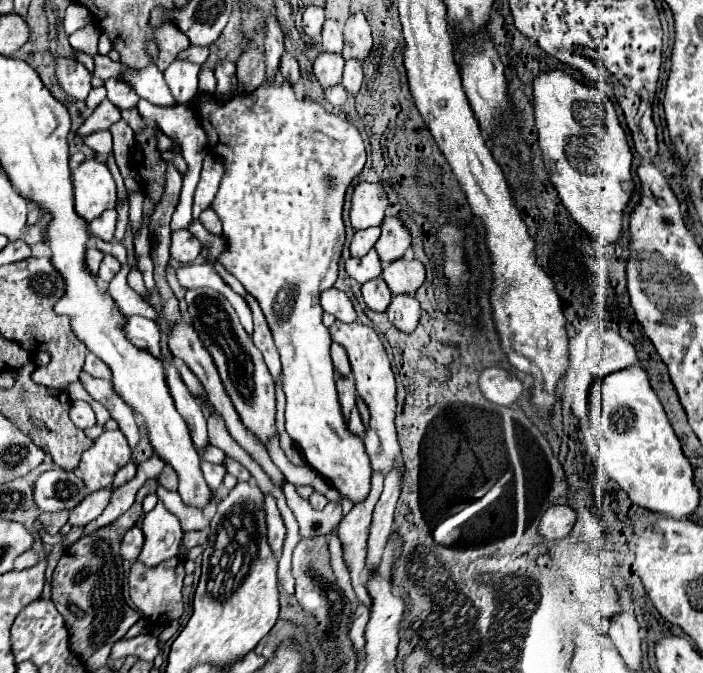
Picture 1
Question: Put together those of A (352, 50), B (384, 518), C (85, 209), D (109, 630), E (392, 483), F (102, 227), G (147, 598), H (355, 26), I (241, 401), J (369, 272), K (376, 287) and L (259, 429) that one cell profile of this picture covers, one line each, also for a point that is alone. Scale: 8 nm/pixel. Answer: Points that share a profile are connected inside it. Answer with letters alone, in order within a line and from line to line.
A H
B E
C
D
F
G
I L
J
K

